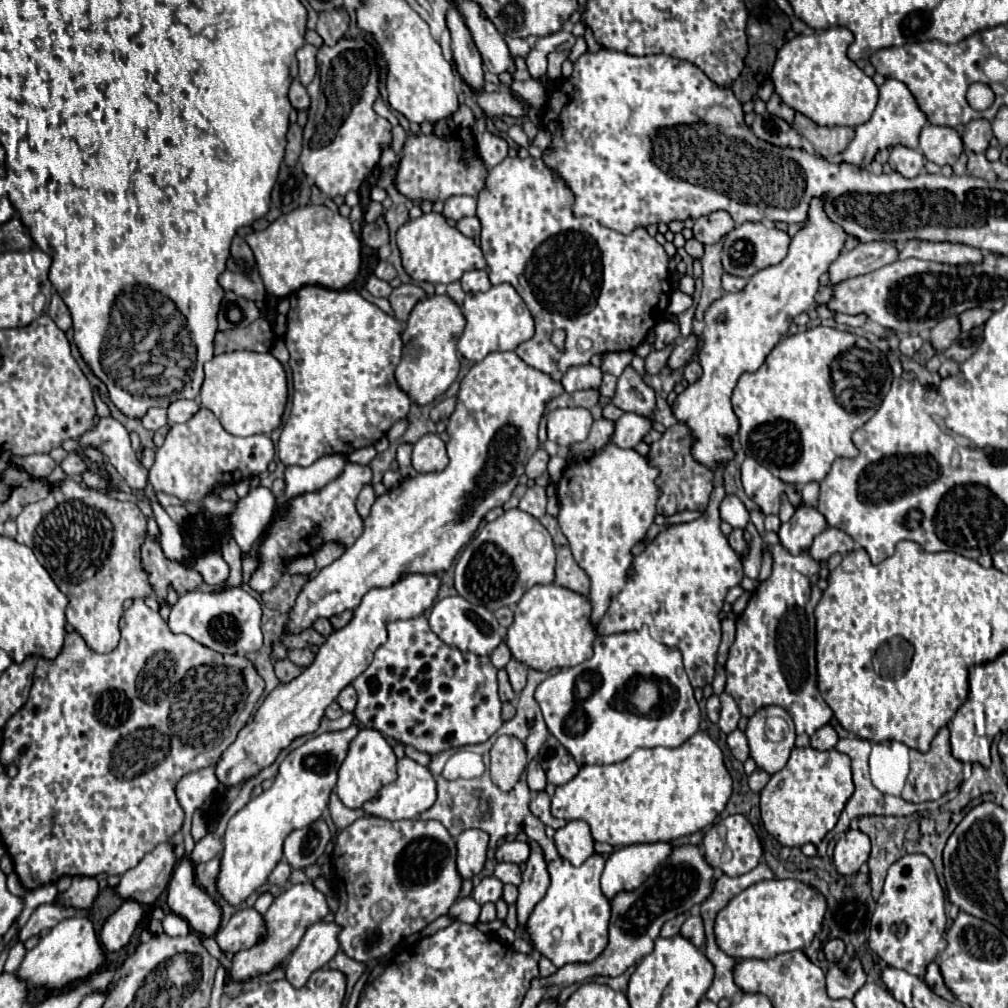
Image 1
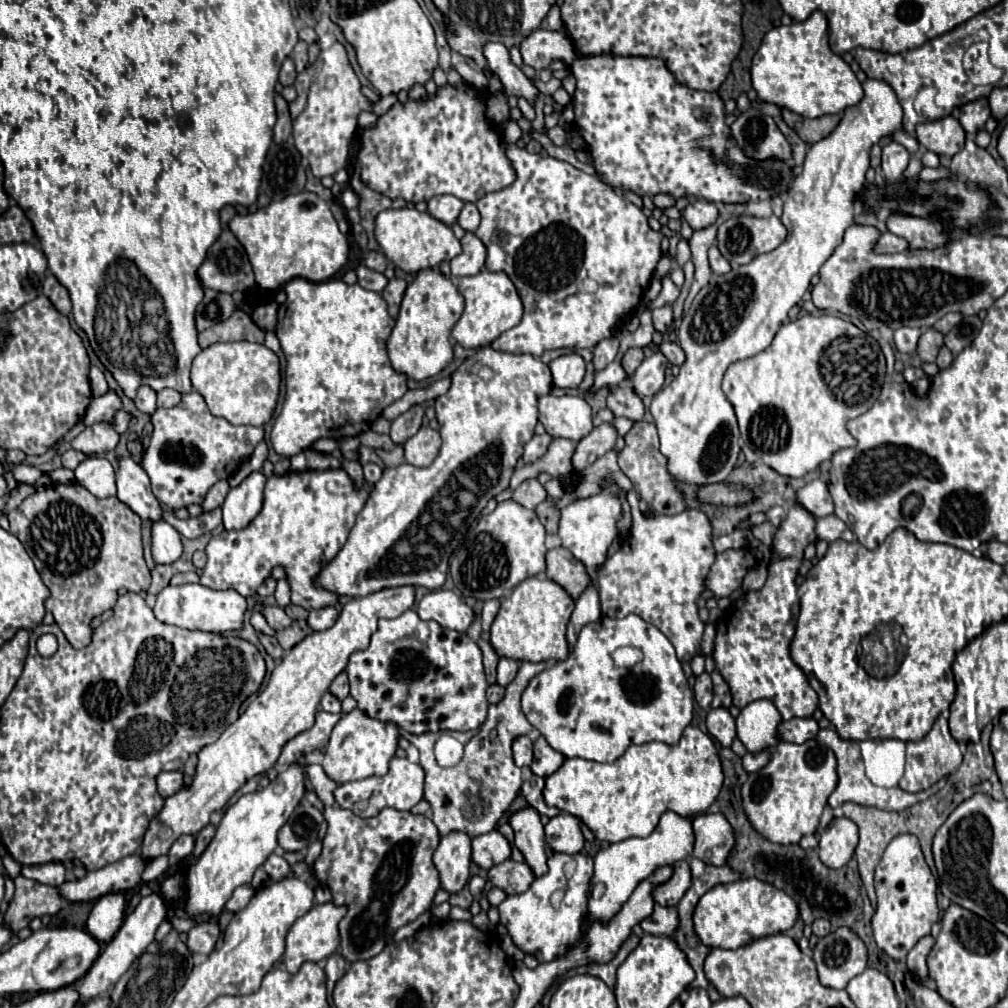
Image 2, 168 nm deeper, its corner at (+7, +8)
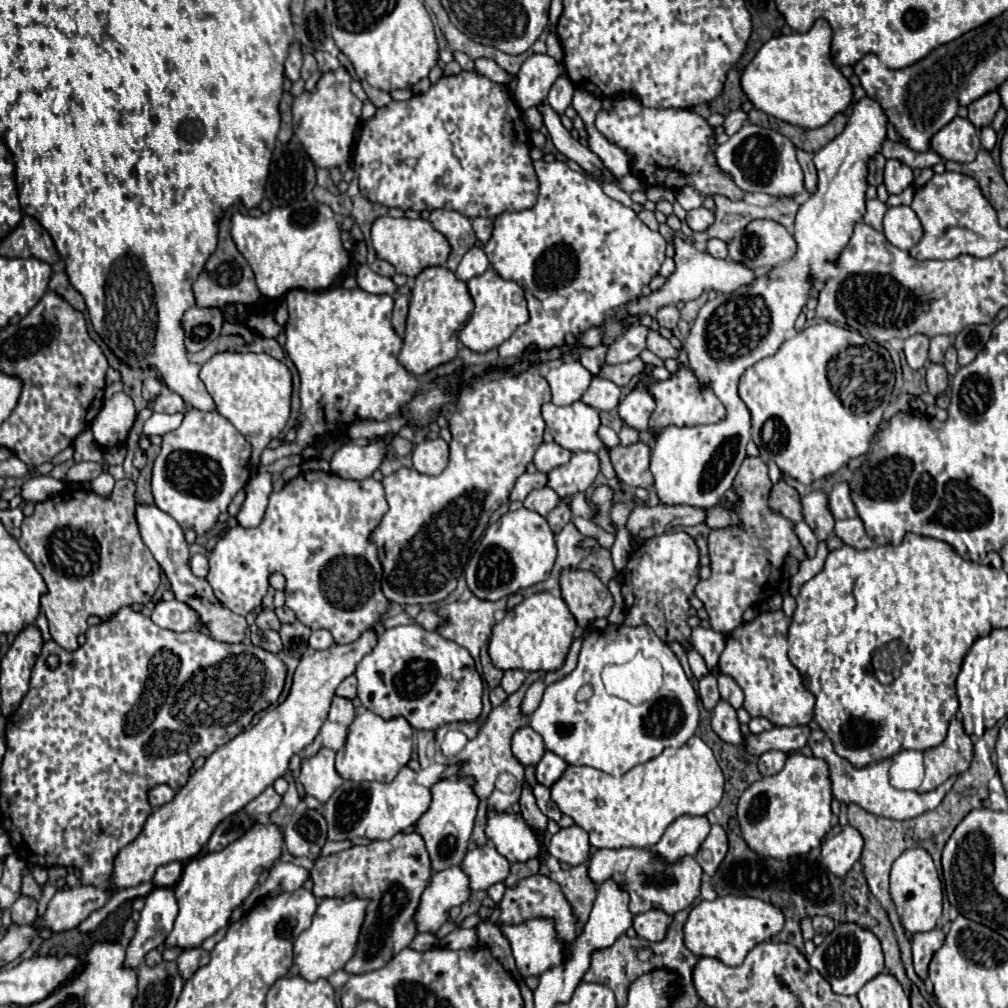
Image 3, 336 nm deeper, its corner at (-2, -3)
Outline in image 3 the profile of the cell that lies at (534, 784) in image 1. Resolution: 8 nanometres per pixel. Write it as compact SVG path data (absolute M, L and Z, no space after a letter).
M525 726L515 732L513 736L513 756L527 768L537 766L541 762L541 756L545 754L543 738L531 728Z

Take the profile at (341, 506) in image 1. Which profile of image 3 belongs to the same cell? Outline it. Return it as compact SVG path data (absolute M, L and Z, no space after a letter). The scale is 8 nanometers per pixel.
M303 472L289 480L283 490L269 496L269 506L263 522L257 528L233 526L229 536L221 538L209 556L207 582L211 584L217 600L231 612L247 616L259 608L267 594L269 576L281 572L287 580L285 598L287 606L297 614L299 622L311 630L327 628L335 642L349 644L361 636L363 630L377 624L379 616L387 610L389 602L381 592L381 564L375 544L369 542L371 530L379 524L387 512L387 500L383 484L375 478L361 482L345 480L333 472Z

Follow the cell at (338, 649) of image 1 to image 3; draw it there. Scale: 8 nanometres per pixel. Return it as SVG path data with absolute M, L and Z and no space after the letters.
M369 628L351 644L333 644L327 650L307 652L295 670L289 696L279 706L267 710L255 726L243 730L231 742L217 748L177 792L177 796L147 818L141 836L115 856L113 886L131 888L141 882L151 882L153 872L159 866L195 858L221 820L245 808L277 778L283 778L289 760L315 740L319 728L327 720L329 704L337 686L347 676L355 674L357 662L373 650L377 638L377 628Z

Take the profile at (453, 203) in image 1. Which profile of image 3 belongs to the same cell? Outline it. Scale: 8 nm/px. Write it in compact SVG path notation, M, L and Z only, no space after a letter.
M433 210L429 220L453 246L453 252L447 260L447 268L451 272L455 272L463 254L469 248L473 248L477 242L475 232L471 228L471 220L459 212L453 212L453 210Z

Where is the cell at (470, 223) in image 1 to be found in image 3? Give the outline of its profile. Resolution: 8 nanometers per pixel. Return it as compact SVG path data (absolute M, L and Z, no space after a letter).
M473 218L471 224L473 224L473 230L477 234L477 240L485 244L493 232L493 220L491 218Z

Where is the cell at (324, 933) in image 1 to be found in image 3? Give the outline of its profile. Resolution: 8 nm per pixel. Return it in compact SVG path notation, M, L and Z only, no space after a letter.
M325 898L315 916L313 924L299 934L295 940L295 964L299 968L299 976L305 980L317 980L317 978L329 978L333 972L341 970L351 956L355 954L361 922L365 918L365 908L367 900L351 898L351 900L341 900L341 898Z

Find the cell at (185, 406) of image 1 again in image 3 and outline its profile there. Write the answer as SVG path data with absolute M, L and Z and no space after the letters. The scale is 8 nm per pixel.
M163 392L161 396L155 398L153 410L155 412L165 412L165 414L177 414L177 412L185 410L185 402L183 402L183 398L179 394Z

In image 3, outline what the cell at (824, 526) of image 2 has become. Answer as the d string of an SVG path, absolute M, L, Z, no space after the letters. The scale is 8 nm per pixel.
M851 518L851 520L837 520L835 522L835 536L843 540L843 544L853 546L857 550L865 550L871 548L873 542L871 538L865 534L863 530L863 522L859 518Z

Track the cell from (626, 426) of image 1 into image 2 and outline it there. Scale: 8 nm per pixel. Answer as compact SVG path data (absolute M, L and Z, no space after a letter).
M604 423L600 427L594 427L594 431L578 441L576 451L572 453L572 469L576 473L590 467L596 459L600 459L604 453L608 453L614 447L616 441L616 429L612 429L610 423Z

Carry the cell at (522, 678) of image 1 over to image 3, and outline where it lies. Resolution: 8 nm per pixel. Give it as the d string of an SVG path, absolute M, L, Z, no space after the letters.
M507 670L503 680L501 680L501 688L507 694L513 694L513 692L517 692L521 688L523 680L525 680L525 672L521 672L521 670Z

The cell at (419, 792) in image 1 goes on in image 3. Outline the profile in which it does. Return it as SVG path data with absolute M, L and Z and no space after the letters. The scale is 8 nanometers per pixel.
M403 768L391 784L379 782L343 782L343 786L325 804L325 820L331 840L353 840L357 836L367 840L389 840L395 832L411 828L429 808L429 788L417 784L417 772Z

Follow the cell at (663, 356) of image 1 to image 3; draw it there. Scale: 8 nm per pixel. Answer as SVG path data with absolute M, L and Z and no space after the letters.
M637 356L635 360L625 362L625 364L617 364L617 366L607 366L605 364L603 370L599 372L599 376L613 380L617 386L625 386L625 384L631 382L631 378L641 376L643 370L645 370L645 362Z

